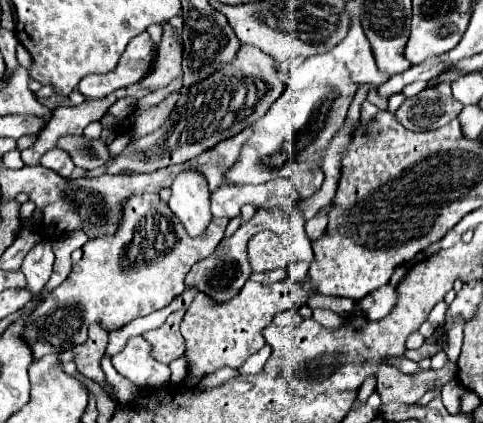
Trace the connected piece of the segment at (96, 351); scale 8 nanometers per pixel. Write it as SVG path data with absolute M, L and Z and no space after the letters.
M91 324L88 328L87 342L79 344L73 348L75 354L75 364L77 370L81 374L85 374L87 378L97 380L101 386L105 386L111 394L113 400L117 400L113 396L113 390L109 388L109 384L105 382L105 374L101 370L101 358L105 354L108 345L108 332L101 328L101 324Z

